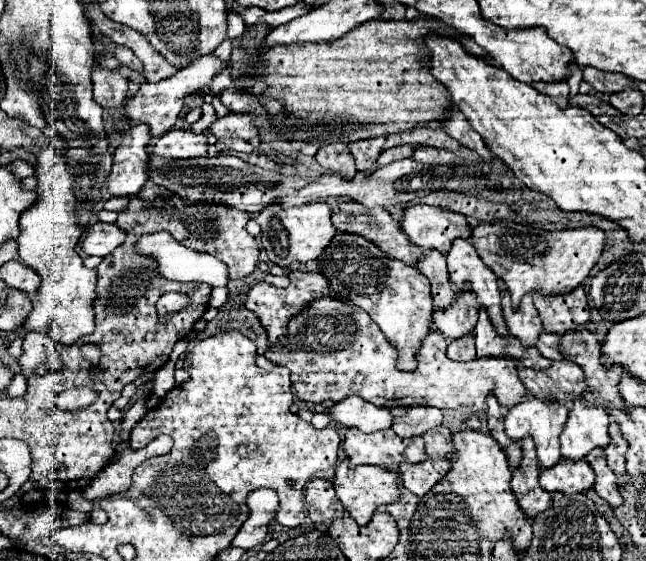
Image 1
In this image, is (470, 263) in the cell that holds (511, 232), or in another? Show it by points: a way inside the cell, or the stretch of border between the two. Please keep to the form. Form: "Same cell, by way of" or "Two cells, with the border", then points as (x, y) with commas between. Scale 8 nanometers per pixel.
Two cells, with the border (470, 240), (473, 247), (477, 250), (481, 261), (497, 275), (498, 280), (503, 285), (503, 289)

